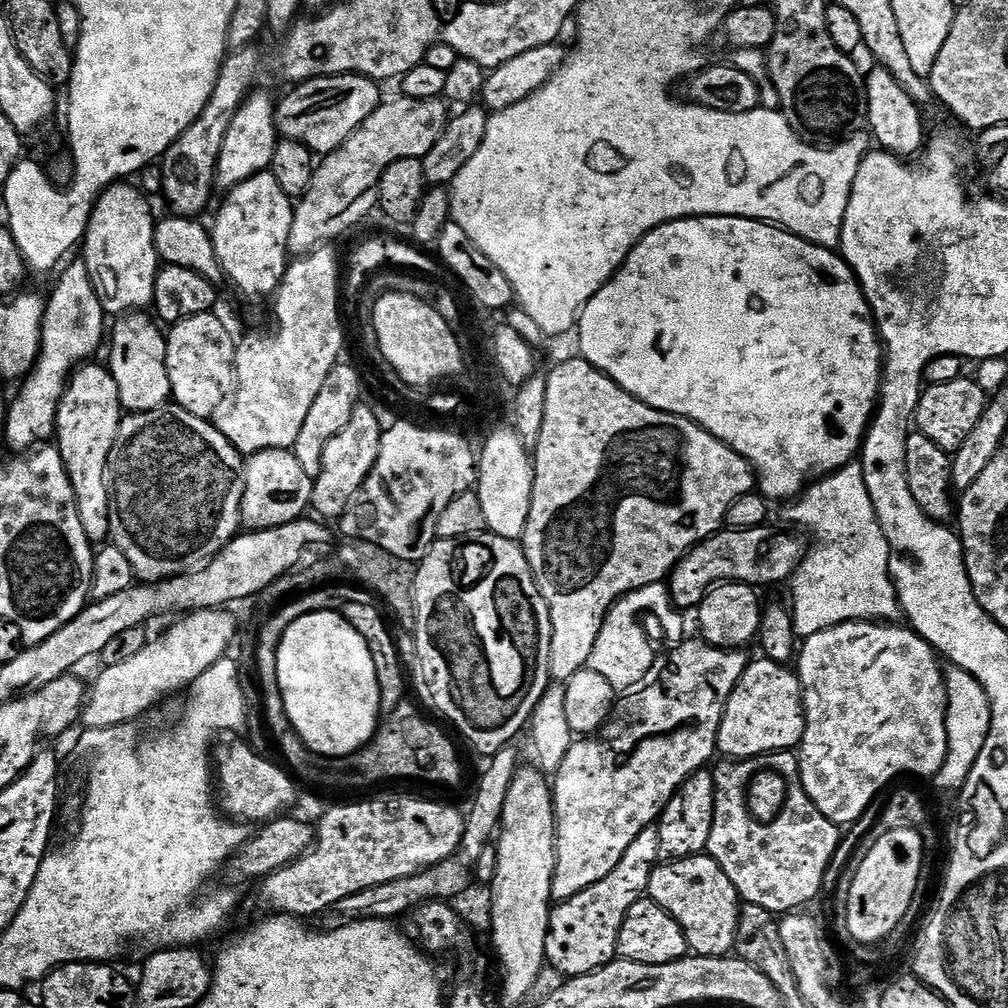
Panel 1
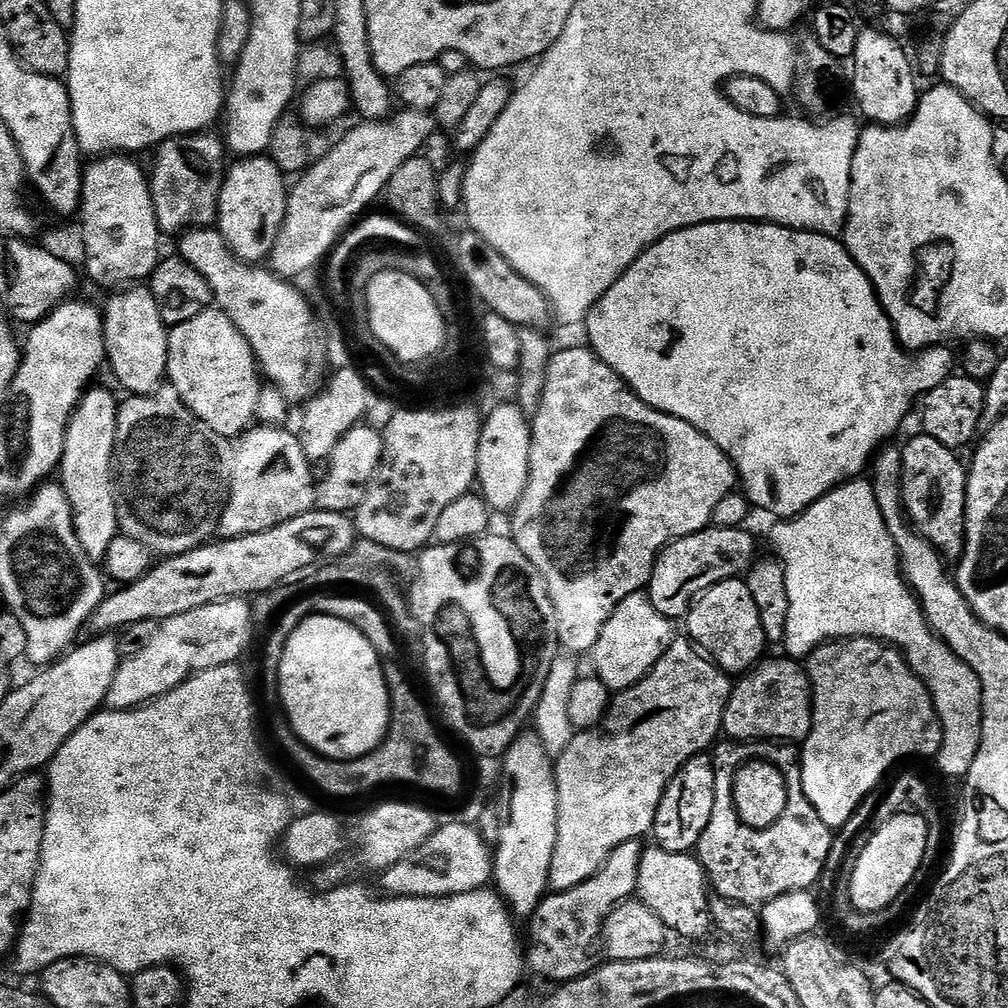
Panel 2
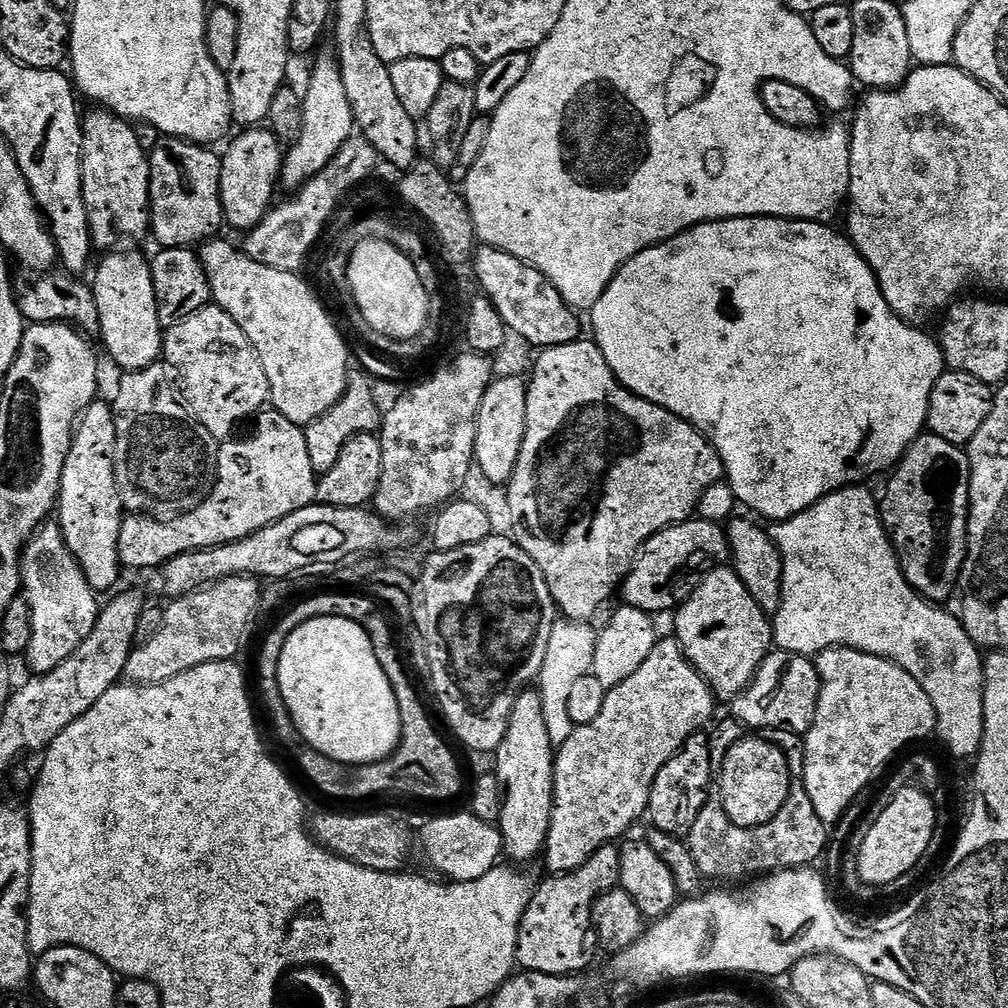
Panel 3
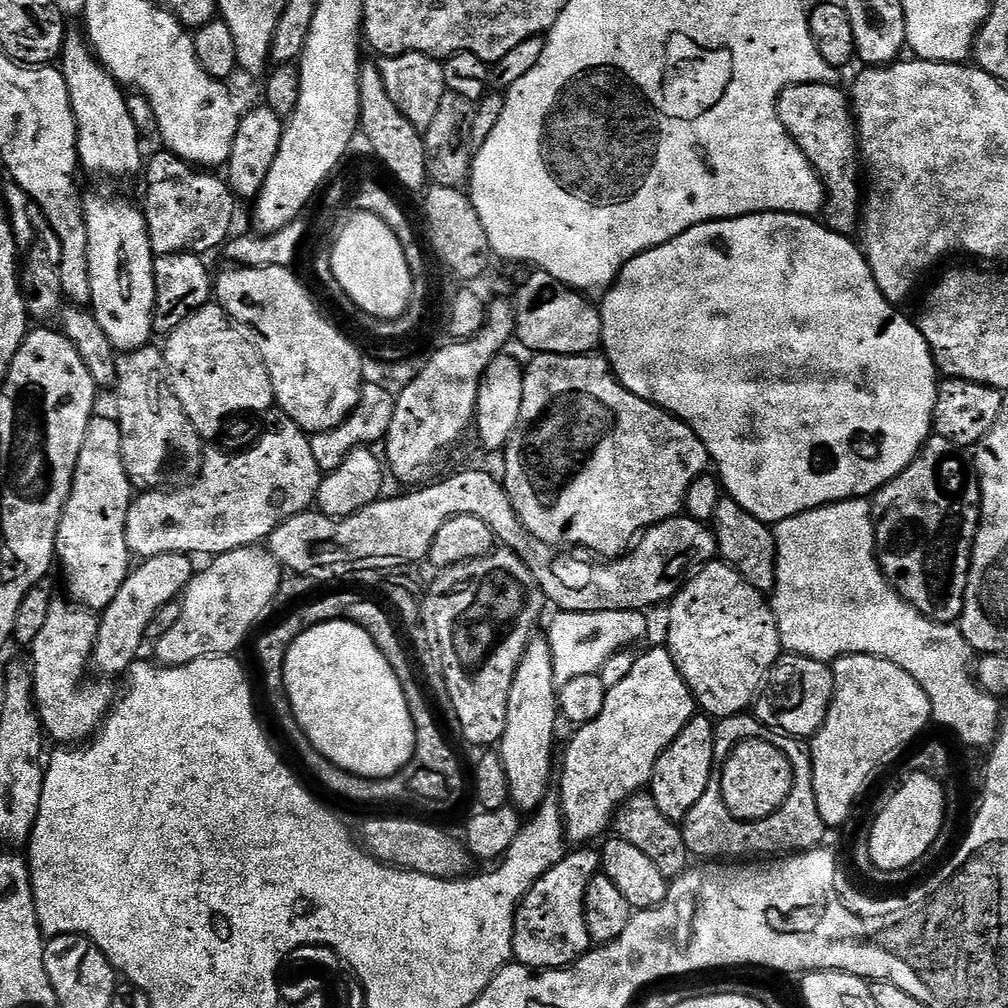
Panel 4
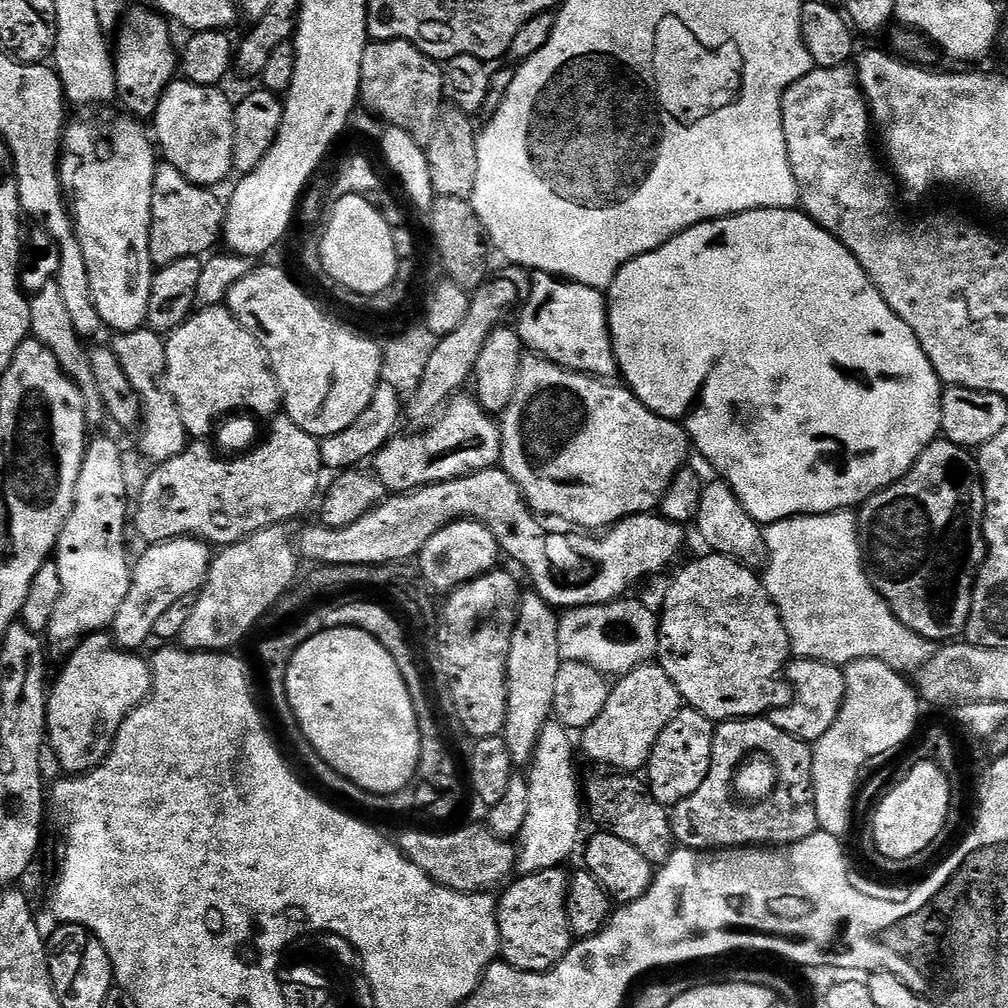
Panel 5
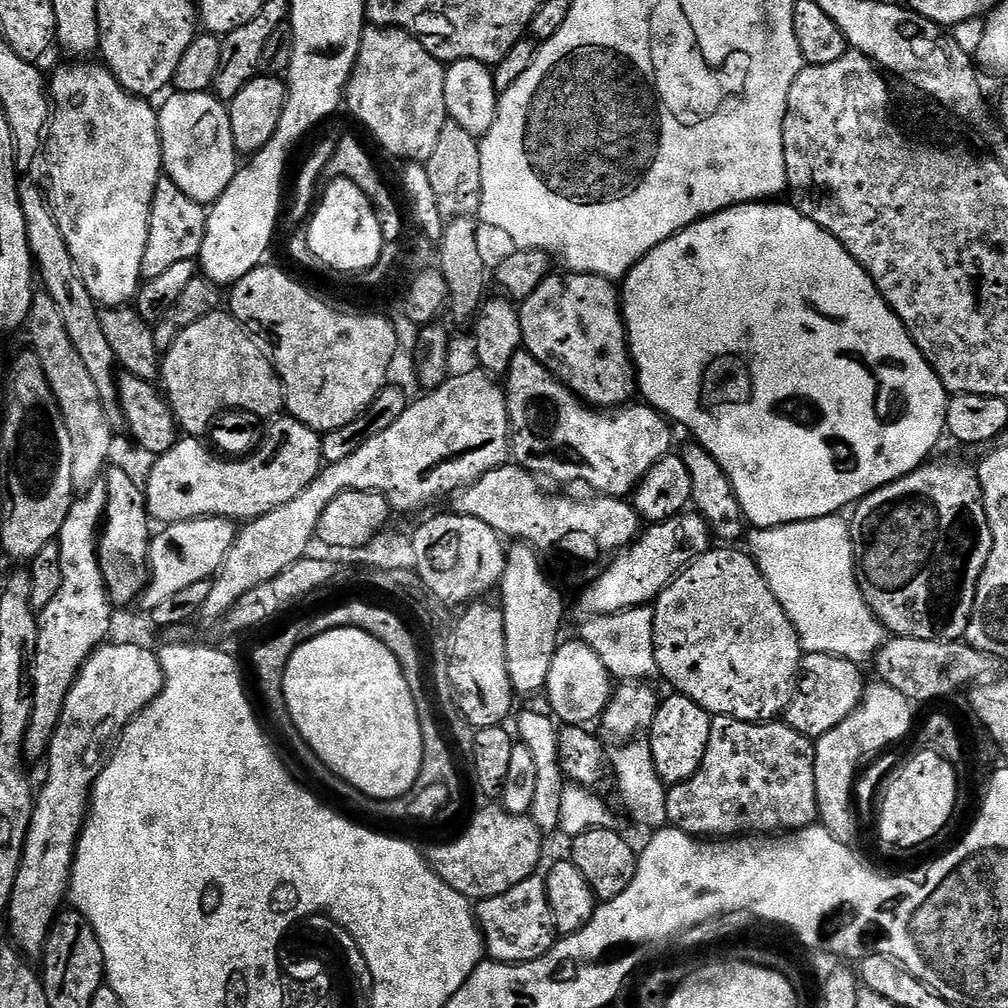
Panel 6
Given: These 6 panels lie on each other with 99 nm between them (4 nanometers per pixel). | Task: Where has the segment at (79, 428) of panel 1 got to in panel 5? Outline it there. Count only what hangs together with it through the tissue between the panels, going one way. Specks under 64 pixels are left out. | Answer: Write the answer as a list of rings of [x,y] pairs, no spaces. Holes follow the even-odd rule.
[[[108,436],[89,439],[74,494],[70,518],[62,526],[54,559],[61,579],[61,596],[54,606],[46,631],[49,645],[75,645],[85,636],[111,629],[118,606],[130,591],[130,556],[124,549],[124,527],[130,524],[128,480],[120,461],[120,448]]]

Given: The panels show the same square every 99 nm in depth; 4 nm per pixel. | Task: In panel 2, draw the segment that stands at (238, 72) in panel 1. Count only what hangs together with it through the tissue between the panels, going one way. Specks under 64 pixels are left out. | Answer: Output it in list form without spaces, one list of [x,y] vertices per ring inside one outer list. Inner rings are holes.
[[[212,134],[177,136],[155,149],[156,165],[152,172],[150,168],[150,183],[154,214],[161,233],[183,234],[190,228],[207,228],[216,224],[216,207],[220,201],[220,187],[224,184],[226,163],[221,137],[208,135]]]

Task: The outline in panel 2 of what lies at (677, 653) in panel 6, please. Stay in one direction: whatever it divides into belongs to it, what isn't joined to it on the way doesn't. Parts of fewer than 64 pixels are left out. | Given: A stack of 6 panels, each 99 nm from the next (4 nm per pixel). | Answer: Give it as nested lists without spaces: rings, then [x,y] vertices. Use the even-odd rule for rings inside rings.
[[[743,579],[723,580],[706,589],[688,612],[687,624],[687,639],[691,640],[697,649],[707,653],[729,674],[747,673],[757,667],[765,655],[763,652],[764,648],[766,649],[766,641],[762,630],[762,618]]]

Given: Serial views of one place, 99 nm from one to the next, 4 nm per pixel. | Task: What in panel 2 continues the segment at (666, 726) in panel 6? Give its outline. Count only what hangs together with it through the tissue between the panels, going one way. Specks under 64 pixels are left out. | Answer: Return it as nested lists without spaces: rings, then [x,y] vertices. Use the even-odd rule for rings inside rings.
[[[701,754],[690,758],[662,794],[662,802],[656,808],[656,820],[652,823],[651,835],[656,836],[655,847],[667,852],[691,853],[709,825],[714,805],[714,766],[712,757]]]

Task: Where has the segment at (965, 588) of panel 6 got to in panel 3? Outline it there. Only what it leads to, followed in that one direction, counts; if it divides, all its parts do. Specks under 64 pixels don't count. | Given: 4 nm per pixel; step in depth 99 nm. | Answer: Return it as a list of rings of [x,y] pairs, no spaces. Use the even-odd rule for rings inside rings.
[[[921,434],[905,450],[903,458],[901,458],[899,464],[895,465],[891,476],[892,481],[889,482],[888,489],[884,492],[884,500],[882,496],[882,515],[884,517],[884,527],[890,530],[890,539],[892,541],[892,547],[896,550],[896,557],[900,559],[902,574],[907,578],[911,588],[915,592],[920,593],[925,600],[948,602],[944,600],[950,599],[952,592],[954,596],[954,593],[957,591],[964,570],[964,558],[968,555],[968,483],[972,477],[972,468],[968,465],[967,451],[961,445],[951,444],[937,436]]]

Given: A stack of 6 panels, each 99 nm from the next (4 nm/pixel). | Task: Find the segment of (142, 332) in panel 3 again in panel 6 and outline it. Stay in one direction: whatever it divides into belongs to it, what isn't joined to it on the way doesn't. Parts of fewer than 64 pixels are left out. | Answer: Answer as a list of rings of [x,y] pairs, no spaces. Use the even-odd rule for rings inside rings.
[[[68,63],[72,64],[50,76],[50,104],[54,111],[42,148],[48,167],[46,199],[86,290],[90,290],[97,305],[122,308],[133,303],[142,283],[142,254],[146,254],[150,206],[154,186],[158,186],[164,167],[160,117],[147,99],[128,93],[103,63]]]

